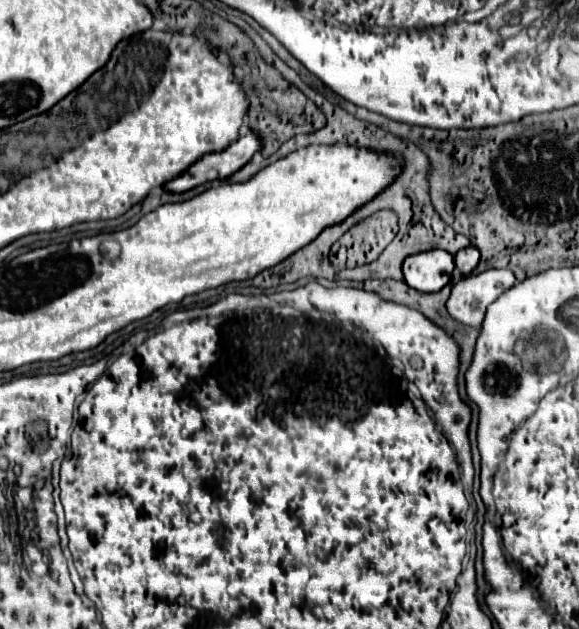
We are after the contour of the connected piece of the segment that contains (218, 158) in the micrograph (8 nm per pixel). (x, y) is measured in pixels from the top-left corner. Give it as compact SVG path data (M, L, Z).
M247 132L245 136L235 140L227 150L203 156L199 162L191 166L193 174L183 172L181 176L177 176L173 182L167 184L167 190L185 192L199 184L213 182L217 178L225 180L239 168L243 168L259 150L261 150L261 136L257 132Z

